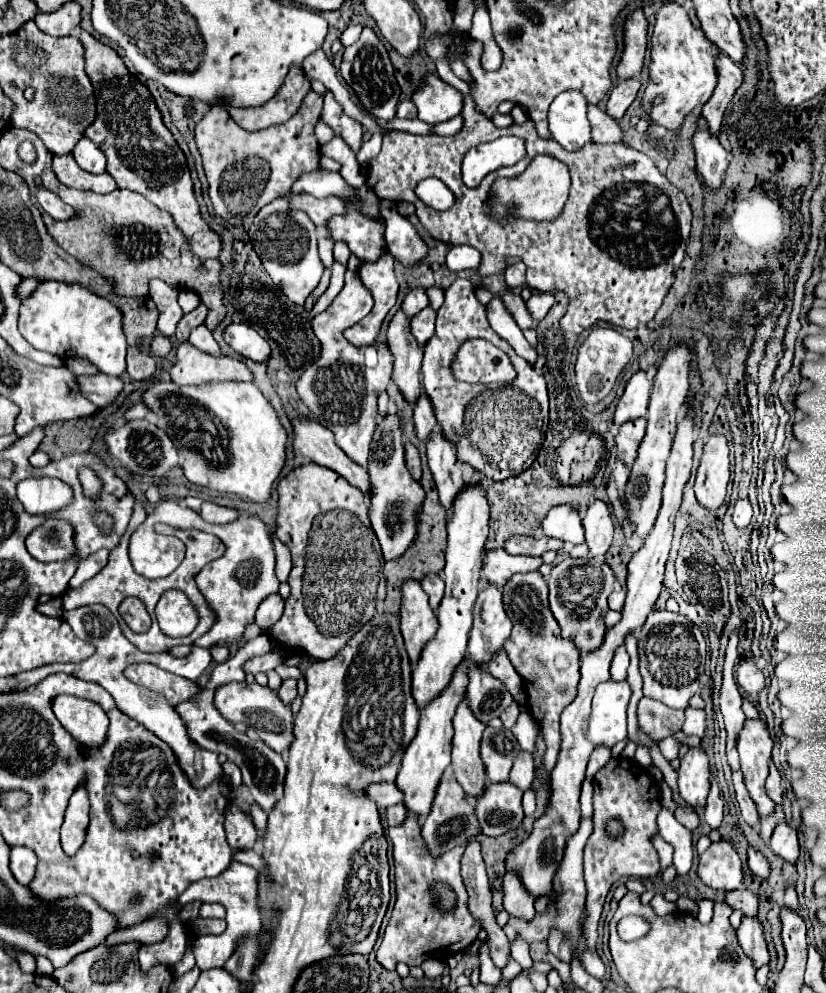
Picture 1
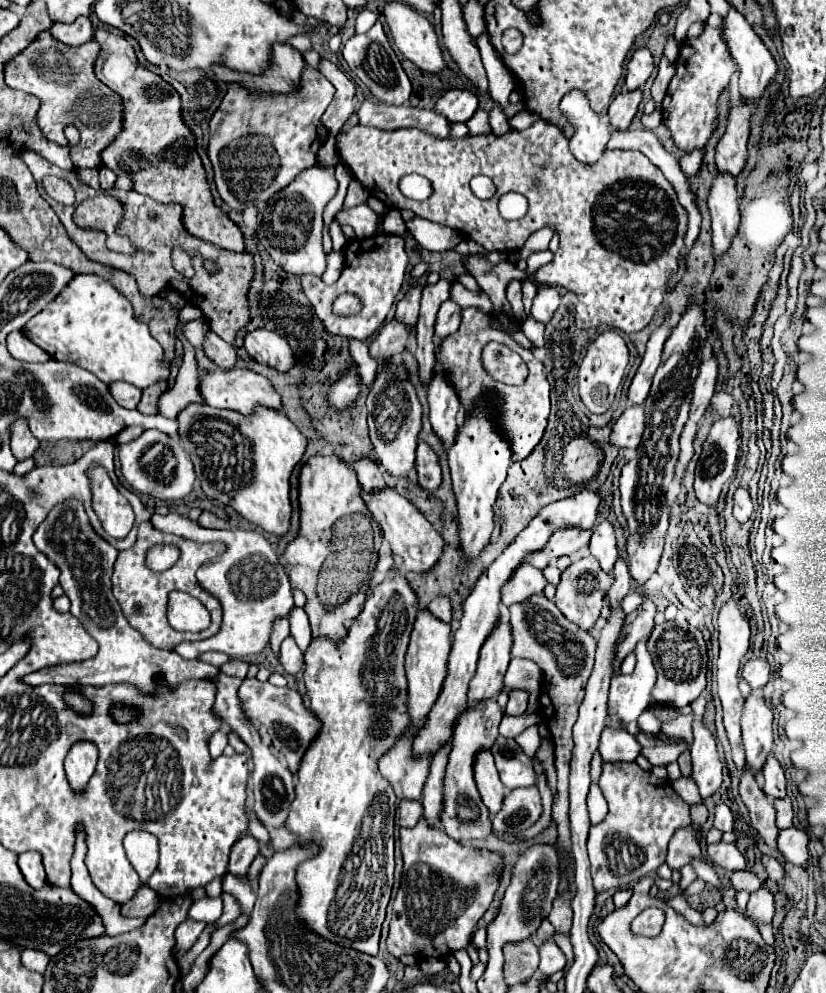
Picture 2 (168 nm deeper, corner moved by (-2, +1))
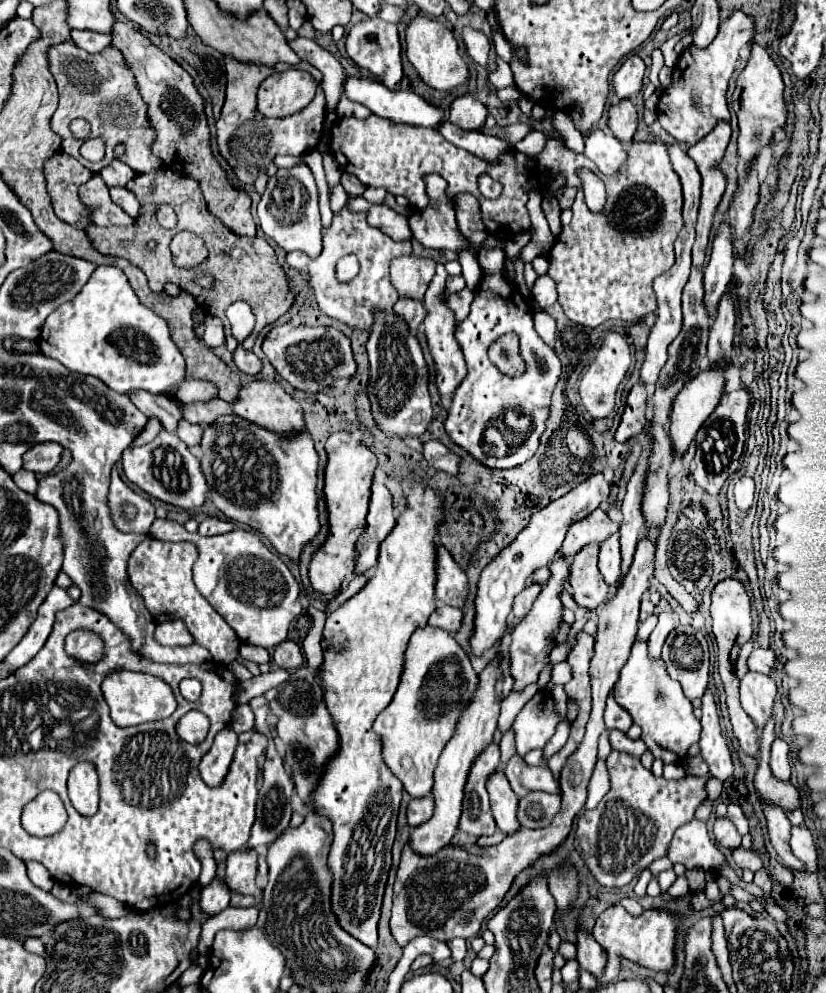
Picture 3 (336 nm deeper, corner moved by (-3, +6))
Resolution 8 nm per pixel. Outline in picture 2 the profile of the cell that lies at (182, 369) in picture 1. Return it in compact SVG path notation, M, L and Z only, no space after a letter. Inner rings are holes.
M234 367L234 369L224 369L224 371L222 369L206 371L200 377L198 391L208 405L218 407L218 409L234 409L234 411L240 411L244 415L250 415L254 405L266 405L272 409L282 409L280 407L280 395L274 391L272 383L266 377L262 377L250 369Z

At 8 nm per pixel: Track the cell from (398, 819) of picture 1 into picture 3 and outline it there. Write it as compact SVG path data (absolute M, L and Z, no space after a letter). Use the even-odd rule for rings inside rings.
M433 796L411 800L411 802L409 802L409 808L407 808L407 820L409 820L409 826L415 828L415 826L423 824L427 818L433 816L433 810L435 810Z

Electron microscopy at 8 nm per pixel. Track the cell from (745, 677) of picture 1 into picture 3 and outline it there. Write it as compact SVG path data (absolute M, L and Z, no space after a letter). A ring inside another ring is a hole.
M755 648L747 660L749 664L749 670L753 672L761 672L761 674L769 674L773 664L775 664L775 652L773 650L765 650L765 648Z

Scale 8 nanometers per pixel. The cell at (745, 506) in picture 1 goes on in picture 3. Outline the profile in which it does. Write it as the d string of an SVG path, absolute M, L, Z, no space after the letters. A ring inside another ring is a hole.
M741 476L735 482L735 502L737 502L737 508L741 508L741 510L751 508L751 504L753 504L753 478Z

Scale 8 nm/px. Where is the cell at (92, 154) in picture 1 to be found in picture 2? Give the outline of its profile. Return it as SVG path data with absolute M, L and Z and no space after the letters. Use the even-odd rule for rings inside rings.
M100 163L100 165L98 165L98 175L100 175L100 185L102 185L102 189L112 189L112 185L114 185L114 181L116 181L114 171L106 169L106 167Z

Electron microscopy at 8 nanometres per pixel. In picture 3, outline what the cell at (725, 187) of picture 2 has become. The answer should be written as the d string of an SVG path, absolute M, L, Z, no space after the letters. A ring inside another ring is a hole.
M723 224L719 228L719 234L713 242L711 258L705 268L705 294L703 304L709 312L709 318L713 318L713 312L717 310L717 304L721 296L727 290L727 284L733 274L733 244L731 244L731 228L729 224Z

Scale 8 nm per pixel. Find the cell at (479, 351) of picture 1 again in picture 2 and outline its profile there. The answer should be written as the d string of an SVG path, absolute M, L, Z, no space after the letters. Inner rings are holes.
M494 341L482 349L482 367L492 379L506 385L522 385L528 373L528 367L518 353Z

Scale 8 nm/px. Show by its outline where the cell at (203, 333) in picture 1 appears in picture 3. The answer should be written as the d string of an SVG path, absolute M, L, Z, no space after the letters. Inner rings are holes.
M241 346L233 352L233 360L235 360L235 364L237 364L237 368L241 370L241 372L245 372L245 374L249 374L249 376L255 376L255 374L259 374L261 372L261 368L263 368L263 364L261 364L261 360L253 354L253 352L247 352L247 350L243 350Z

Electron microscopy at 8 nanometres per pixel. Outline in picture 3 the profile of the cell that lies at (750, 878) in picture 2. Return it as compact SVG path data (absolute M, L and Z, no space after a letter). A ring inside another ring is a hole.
M735 848L733 850L733 860L735 860L735 864L741 868L741 870L753 870L753 872L757 872L759 868L761 868L761 858L753 852L753 850L745 850L745 848Z

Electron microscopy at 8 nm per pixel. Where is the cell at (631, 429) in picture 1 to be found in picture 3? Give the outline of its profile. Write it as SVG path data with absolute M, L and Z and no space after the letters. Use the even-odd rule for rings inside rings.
M635 384L629 392L625 412L621 416L621 424L617 428L615 440L617 442L627 442L635 434L639 434L645 426L645 406L647 406L647 390L643 384Z

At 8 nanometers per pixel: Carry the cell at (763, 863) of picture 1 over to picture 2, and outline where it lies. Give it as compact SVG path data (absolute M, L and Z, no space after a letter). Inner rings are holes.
M762 855L760 861L762 861L762 865L764 865L764 869L768 871L768 877L770 877L772 881L780 881L780 879L782 879L784 869L782 869L782 865L780 865L774 857L770 857L770 855Z

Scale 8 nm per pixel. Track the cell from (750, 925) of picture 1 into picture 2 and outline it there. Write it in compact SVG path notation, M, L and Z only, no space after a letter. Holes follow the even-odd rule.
M764 887L758 889L756 893L752 893L750 901L748 901L748 907L746 907L746 915L756 927L760 923L770 923L772 915L774 915L774 897L772 897L772 893L766 891Z

